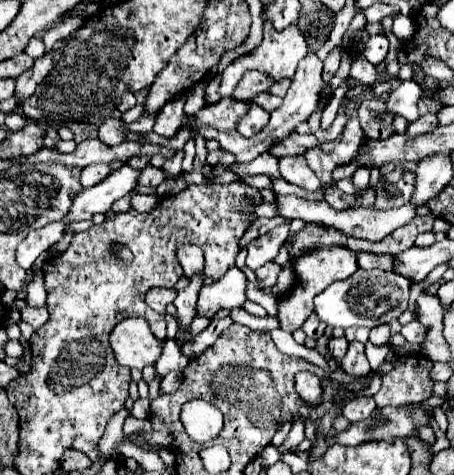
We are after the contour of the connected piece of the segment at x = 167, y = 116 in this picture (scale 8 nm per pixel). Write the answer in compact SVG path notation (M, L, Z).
M175 97L175 99L167 101L167 103L161 107L161 111L157 113L153 131L159 133L159 135L163 135L163 137L175 135L175 131L179 131L181 121L183 121L183 117L185 117L185 113L183 113L183 103L185 103L183 97Z

